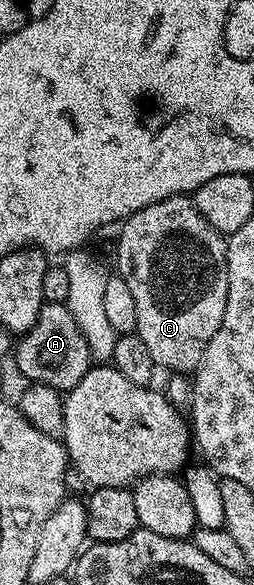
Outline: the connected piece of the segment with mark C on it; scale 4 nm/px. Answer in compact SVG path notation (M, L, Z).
M187 194L170 196L161 202L153 202L141 210L137 210L132 216L122 221L119 230L119 245L115 248L115 256L119 259L117 275L123 279L125 286L129 286L129 290L133 294L133 303L137 306L137 326L135 327L134 335L139 336L141 342L145 342L156 369L163 370L163 368L168 368L168 373L171 374L194 373L205 354L205 346L209 346L209 342L213 342L213 334L217 334L217 330L225 318L225 302L227 301L227 240L220 236L217 230L213 230L213 226L209 226L209 222L205 222L205 218L201 218L201 214L197 214L197 206L194 199Z

